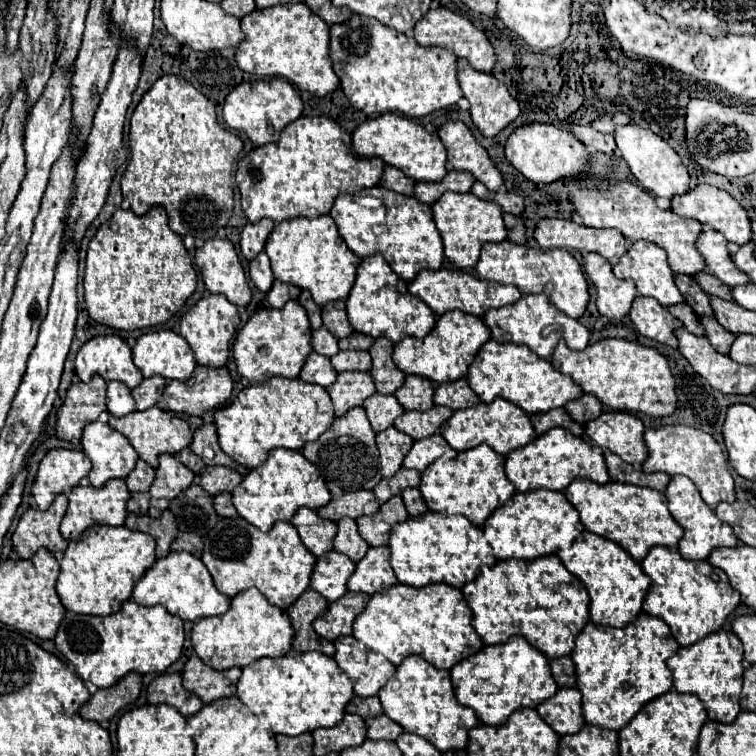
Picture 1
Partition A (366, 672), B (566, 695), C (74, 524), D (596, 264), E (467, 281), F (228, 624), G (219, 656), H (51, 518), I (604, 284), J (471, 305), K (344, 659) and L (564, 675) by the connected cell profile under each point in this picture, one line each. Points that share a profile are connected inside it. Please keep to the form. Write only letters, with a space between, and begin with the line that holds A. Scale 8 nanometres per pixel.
A K
B
C
D I
E J
F G
H
L

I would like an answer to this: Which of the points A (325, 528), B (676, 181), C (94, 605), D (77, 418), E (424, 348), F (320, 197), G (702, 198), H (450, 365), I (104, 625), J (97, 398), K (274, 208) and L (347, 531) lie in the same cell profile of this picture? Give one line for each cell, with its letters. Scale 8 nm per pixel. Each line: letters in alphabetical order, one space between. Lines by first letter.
A
B
C
D J
E H
F K
G
I
L

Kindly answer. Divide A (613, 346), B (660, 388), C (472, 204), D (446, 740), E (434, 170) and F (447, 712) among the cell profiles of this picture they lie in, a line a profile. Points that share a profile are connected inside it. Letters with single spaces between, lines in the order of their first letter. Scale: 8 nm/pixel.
A B
C
D F
E

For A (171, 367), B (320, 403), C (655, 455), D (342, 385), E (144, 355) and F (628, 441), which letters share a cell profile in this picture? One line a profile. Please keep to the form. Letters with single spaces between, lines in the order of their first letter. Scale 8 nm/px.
A E
B
C
D
F

